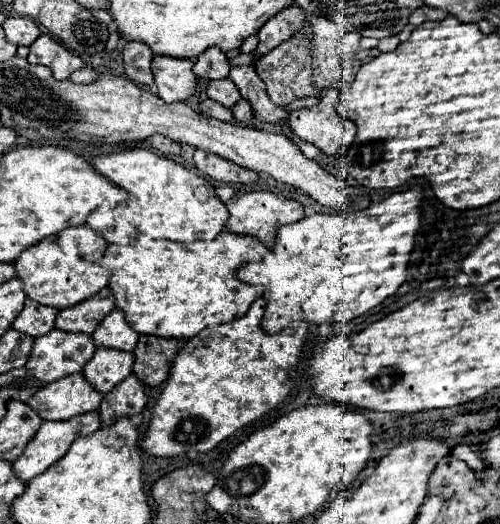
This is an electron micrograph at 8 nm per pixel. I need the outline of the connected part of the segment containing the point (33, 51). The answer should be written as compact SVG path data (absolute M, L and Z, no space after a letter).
M40 35L30 45L30 55L26 59L32 65L48 65L56 79L68 79L74 69L86 65L78 55L70 53L62 43L58 43L50 35Z

